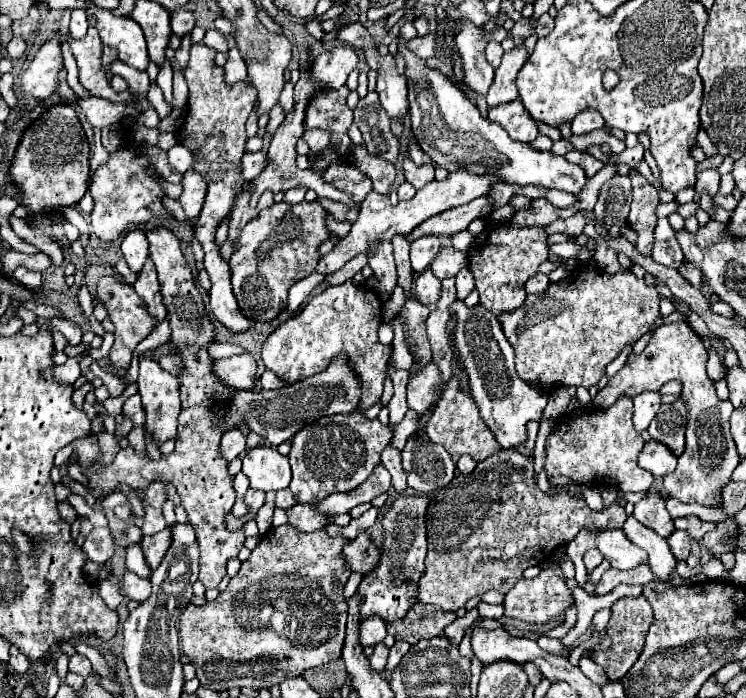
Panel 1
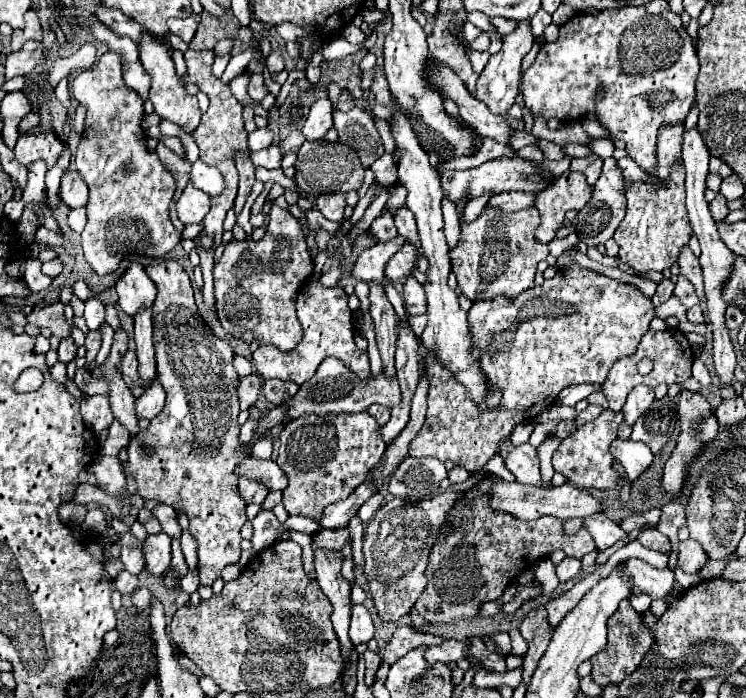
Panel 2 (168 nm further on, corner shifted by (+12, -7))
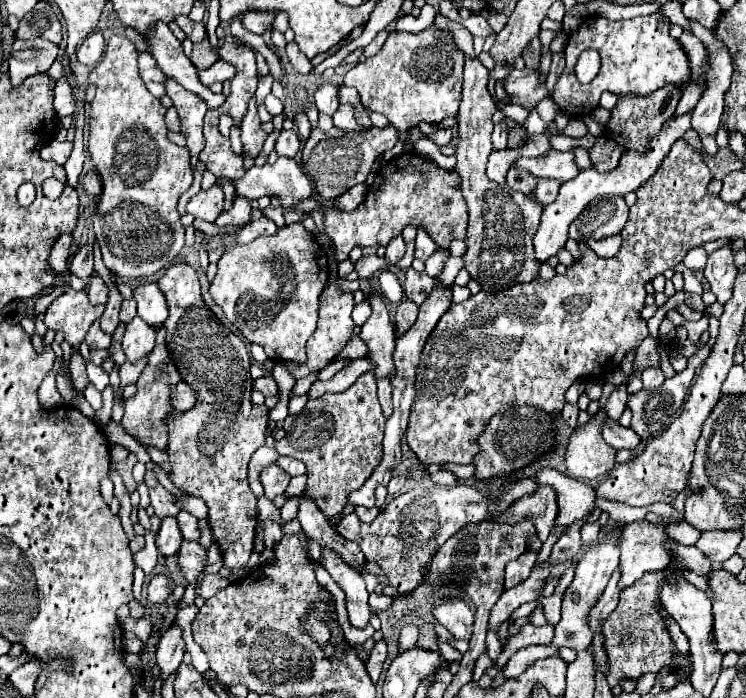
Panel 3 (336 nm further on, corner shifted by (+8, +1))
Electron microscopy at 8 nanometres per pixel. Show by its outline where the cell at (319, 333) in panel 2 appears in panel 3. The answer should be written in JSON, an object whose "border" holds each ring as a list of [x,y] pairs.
{"border":[[[330,273],[328,275],[328,285],[326,289],[322,291],[320,295],[320,307],[318,307],[318,327],[314,331],[314,335],[308,339],[306,343],[306,361],[304,363],[282,363],[294,379],[302,379],[302,377],[308,377],[310,373],[314,371],[320,371],[324,369],[340,351],[342,347],[346,347],[346,343],[352,339],[354,335],[354,321],[350,317],[352,313],[352,307],[354,307],[354,297],[352,293],[344,293],[340,291],[338,283],[336,283],[336,275]]]}

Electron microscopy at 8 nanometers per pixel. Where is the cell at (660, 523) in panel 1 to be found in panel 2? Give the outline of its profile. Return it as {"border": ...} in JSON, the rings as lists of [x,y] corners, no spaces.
{"border":[[[646,529],[646,531],[642,531],[640,537],[638,537],[638,541],[640,541],[644,547],[652,549],[652,551],[666,553],[666,555],[670,553],[670,541],[668,541],[668,537],[664,537],[658,529]]]}

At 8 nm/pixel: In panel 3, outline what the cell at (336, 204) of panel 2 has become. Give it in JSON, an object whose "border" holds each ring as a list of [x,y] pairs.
{"border":[[[360,183],[360,185],[354,185],[352,189],[348,189],[344,195],[340,195],[336,199],[336,209],[340,211],[352,211],[360,205],[360,201],[364,201],[364,193],[366,193],[366,185]]]}

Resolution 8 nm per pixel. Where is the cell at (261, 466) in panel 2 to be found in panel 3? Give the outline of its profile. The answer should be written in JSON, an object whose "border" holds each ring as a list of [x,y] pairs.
{"border":[[[278,457],[278,465],[280,465],[280,469],[284,469],[290,477],[296,477],[296,475],[304,475],[304,473],[306,473],[304,463],[298,461],[298,459],[292,459],[292,457]]]}

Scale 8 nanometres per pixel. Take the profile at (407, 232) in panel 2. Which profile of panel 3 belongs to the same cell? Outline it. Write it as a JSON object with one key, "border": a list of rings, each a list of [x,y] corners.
{"border":[[[416,227],[416,247],[414,247],[414,255],[422,261],[426,261],[426,257],[438,249],[438,245],[432,241],[432,237],[428,237],[428,233],[424,229]]]}

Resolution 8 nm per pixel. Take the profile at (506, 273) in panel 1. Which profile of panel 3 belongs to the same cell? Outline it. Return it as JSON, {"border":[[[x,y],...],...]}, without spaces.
{"border":[[[464,55],[464,89],[462,89],[460,111],[456,115],[458,145],[456,145],[456,167],[454,167],[454,171],[462,179],[460,191],[468,205],[468,229],[466,229],[466,239],[464,239],[466,253],[462,255],[462,259],[464,259],[466,271],[472,275],[474,281],[480,283],[482,291],[486,291],[486,293],[504,291],[516,283],[532,283],[534,279],[538,279],[538,269],[540,269],[540,263],[536,261],[536,255],[534,255],[532,237],[540,223],[542,205],[524,197],[524,193],[516,193],[514,189],[508,189],[506,185],[500,187],[498,183],[494,183],[486,177],[486,163],[488,163],[488,155],[492,151],[490,133],[494,129],[494,125],[492,125],[494,111],[496,111],[496,105],[492,101],[492,95],[488,93],[488,69],[480,63],[478,57],[472,59],[472,57]]]}

